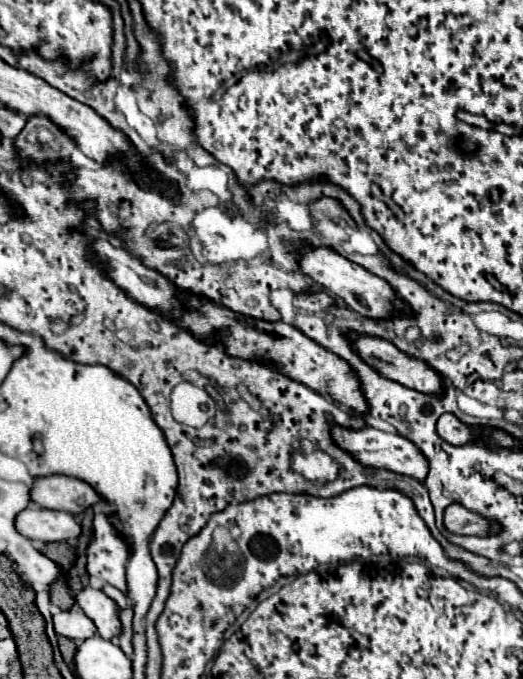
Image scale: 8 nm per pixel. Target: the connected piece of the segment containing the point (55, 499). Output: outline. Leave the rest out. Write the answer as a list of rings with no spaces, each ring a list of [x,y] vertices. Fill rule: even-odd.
[[[67,475],[35,479],[35,485],[31,487],[31,499],[45,509],[67,511],[71,515],[83,515],[85,509],[101,501],[89,483]]]

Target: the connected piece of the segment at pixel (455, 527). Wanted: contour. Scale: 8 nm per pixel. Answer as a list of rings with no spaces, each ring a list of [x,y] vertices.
[[[453,503],[445,509],[445,527],[457,535],[477,535],[477,537],[493,535],[493,531],[501,531],[497,523],[489,523],[489,519],[461,507],[459,503]]]

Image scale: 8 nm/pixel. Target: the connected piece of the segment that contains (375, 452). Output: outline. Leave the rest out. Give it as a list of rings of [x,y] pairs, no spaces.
[[[333,427],[331,435],[345,451],[349,451],[365,467],[389,469],[393,473],[415,477],[417,481],[425,481],[425,475],[429,475],[429,461],[425,459],[425,455],[421,455],[421,449],[397,433],[383,433],[383,431],[373,429],[373,427],[365,427],[361,431],[349,431],[343,427]]]

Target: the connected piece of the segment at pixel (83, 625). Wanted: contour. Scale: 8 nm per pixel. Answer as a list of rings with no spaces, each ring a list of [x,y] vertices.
[[[74,605],[73,609],[69,609],[69,611],[61,611],[61,613],[53,615],[53,623],[55,623],[57,635],[69,637],[77,643],[81,643],[97,633],[95,623],[77,605]]]

